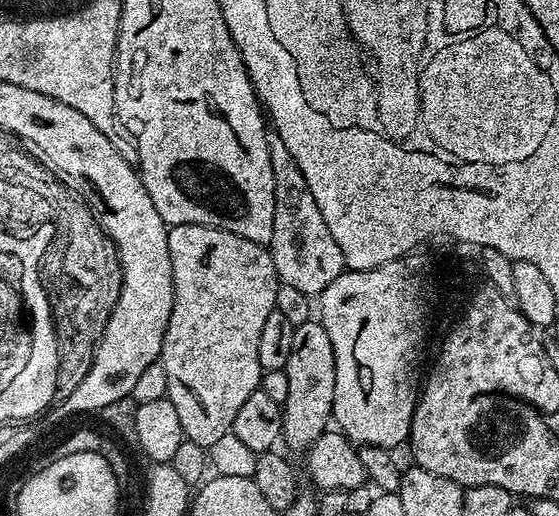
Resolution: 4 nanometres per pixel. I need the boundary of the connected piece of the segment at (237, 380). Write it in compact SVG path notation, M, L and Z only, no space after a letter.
M173 224L168 227L167 241L169 242L169 258L173 266L175 297L173 298L173 314L169 316L169 326L165 332L161 357L161 362L165 366L165 375L169 378L166 399L173 402L173 407L176 408L177 415L181 418L181 430L184 437L208 449L213 446L213 442L217 442L217 438L221 438L221 434L230 432L233 418L237 418L237 410L241 410L245 398L249 398L249 394L260 391L264 371L257 358L257 344L261 342L261 328L265 326L265 320L269 318L271 312L276 311L281 285L270 251L264 245L249 242L232 232L200 224Z

